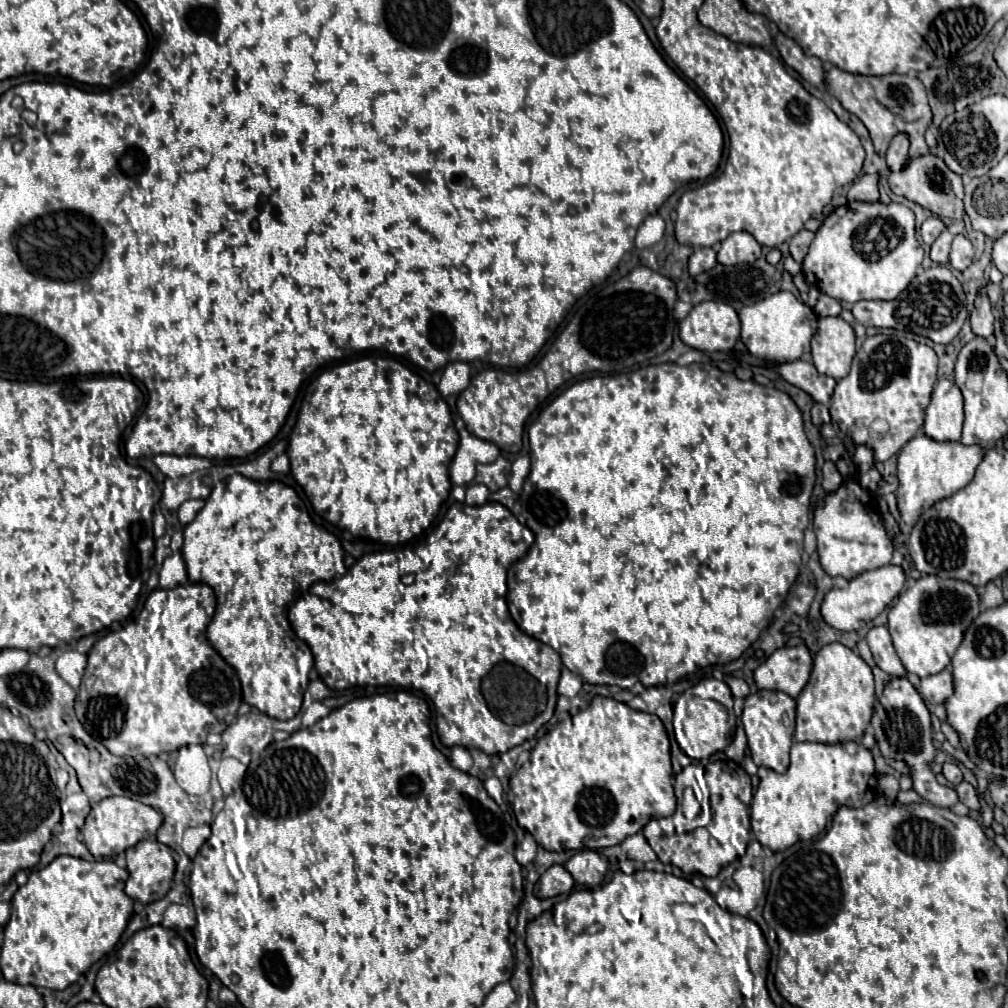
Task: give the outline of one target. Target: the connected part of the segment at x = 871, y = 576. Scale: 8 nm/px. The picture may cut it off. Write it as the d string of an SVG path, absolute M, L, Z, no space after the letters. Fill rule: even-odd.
M884 565L874 571L866 571L852 579L846 589L832 589L822 603L822 617L828 625L840 631L858 631L868 621L872 621L876 615L880 615L886 605L904 589L906 573L900 565Z

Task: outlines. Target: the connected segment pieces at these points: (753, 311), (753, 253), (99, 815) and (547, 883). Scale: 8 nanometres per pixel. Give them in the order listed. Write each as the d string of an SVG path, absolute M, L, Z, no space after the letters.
M790 291L774 293L768 299L762 299L740 311L742 341L746 349L768 363L786 363L796 359L810 361L810 339L816 333L816 321L816 313L798 301Z
M746 231L728 235L718 249L718 263L722 265L742 265L752 263L762 255L762 245Z
M106 797L96 807L92 807L92 811L86 817L82 833L86 847L94 857L110 859L126 851L128 847L134 847L138 841L154 839L160 825L162 825L162 813L158 813L156 809L128 797Z
M552 865L544 875L538 879L534 886L533 893L540 899L556 897L562 893L570 893L574 887L572 875L562 865Z

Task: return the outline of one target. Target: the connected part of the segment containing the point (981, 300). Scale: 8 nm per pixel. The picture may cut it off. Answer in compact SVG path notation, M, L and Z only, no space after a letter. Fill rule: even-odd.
M978 295L974 301L974 311L970 315L970 323L972 323L972 331L974 335L984 335L990 337L992 335L992 305L990 299L986 295Z

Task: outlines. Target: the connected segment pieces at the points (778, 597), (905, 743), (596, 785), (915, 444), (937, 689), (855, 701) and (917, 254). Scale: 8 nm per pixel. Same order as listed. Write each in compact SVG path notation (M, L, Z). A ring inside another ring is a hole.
M664 363L664 365L648 365L644 369L632 371L631 373L622 373L622 375L614 375L614 377L592 377L592 379L584 379L578 381L574 385L570 385L566 389L566 393L562 391L562 395L558 395L540 415L538 419L530 425L528 429L528 437L530 437L530 457L532 457L532 469L530 475L522 487L520 493L520 505L522 505L522 517L526 521L526 525L534 531L535 541L530 547L528 553L518 560L507 574L508 592L506 603L510 605L510 615L512 619L518 623L518 627L528 633L530 637L550 645L555 651L560 653L564 667L568 667L570 671L574 671L576 675L580 675L584 679L584 683L590 685L618 685L620 689L632 689L636 683L642 683L646 687L650 685L662 685L662 683L674 683L684 675L694 673L696 669L708 667L708 665L722 665L722 663L730 663L734 659L738 659L762 633L762 629L768 627L770 617L774 615L774 611L784 603L786 593L790 591L792 583L798 577L798 569L800 569L800 561L802 561L802 553L804 553L804 531L808 527L808 513L810 513L810 497L812 497L812 489L814 489L814 449L810 445L810 441L806 439L804 433L804 425L802 425L802 413L798 411L796 403L782 391L778 389L768 389L764 385L758 385L754 381L740 381L738 377L734 377L734 373L724 373L712 365L704 365L704 363L692 363L692 365L676 365L676 363Z
M894 677L886 689L882 699L878 699L886 715L874 713L874 731L876 731L876 741L886 759L902 759L910 765L912 779L914 779L914 791L928 803L936 807L952 807L958 803L958 793L956 789L944 787L936 781L930 763L936 755L936 749L932 745L932 725L930 725L930 711L924 705L924 699L920 693L912 687L912 683L906 677Z
M598 695L586 709L564 719L536 743L528 761L510 777L510 791L514 793L512 809L518 825L532 833L536 843L546 851L620 845L626 837L642 831L650 819L668 817L676 810L666 729L656 715Z
M926 435L910 439L897 455L898 489L896 489L896 505L900 511L900 531L908 537L920 515L930 509L936 501L952 497L956 491L966 487L972 481L972 475L978 463L984 457L984 449L980 445L962 445L962 443L938 443Z
M948 669L936 673L936 675L930 675L930 677L924 677L920 681L920 693L926 701L930 701L932 705L936 703L944 703L954 691L954 685L952 685L952 673Z
M842 643L822 647L814 657L814 669L808 685L796 699L796 741L810 743L846 743L864 735L874 713L874 677L872 669Z
M850 201L844 207L834 209L822 221L820 229L816 231L816 239L812 241L810 251L802 261L802 273L808 285L814 285L822 293L848 303L856 303L860 299L884 299L884 301L896 299L896 295L900 295L900 291L904 291L904 287L908 287L908 283L916 275L916 269L922 263L922 255L924 255L920 243L916 241L914 223L916 219L912 209L894 201L890 203Z

